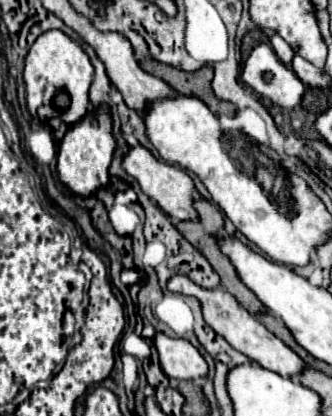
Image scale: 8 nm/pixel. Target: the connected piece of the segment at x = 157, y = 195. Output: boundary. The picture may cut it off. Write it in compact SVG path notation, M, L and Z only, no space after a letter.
M142 145L132 147L132 149L128 151L128 155L124 157L122 167L124 167L124 171L126 171L128 175L132 175L132 177L140 183L142 191L160 205L160 209L168 215L168 219L170 219L172 223L198 221L198 211L194 209L196 185L194 185L192 177L190 177L184 169L180 169L180 167L176 167L176 165L170 165L170 163L166 163L166 161L156 159L156 157L154 157L148 149L144 149Z

